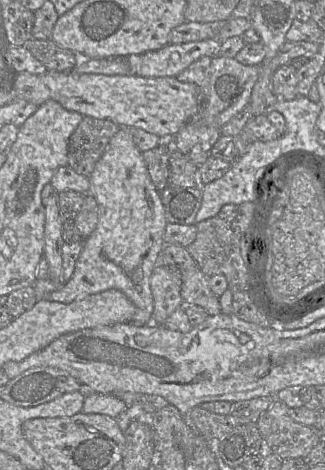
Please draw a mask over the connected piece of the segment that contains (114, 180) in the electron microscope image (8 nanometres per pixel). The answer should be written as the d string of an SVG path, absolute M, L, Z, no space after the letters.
M120 127L111 138L102 157L89 177L89 193L98 204L99 221L94 232L84 240L83 249L76 262L71 279L60 289L49 293L45 300L70 304L86 296L116 289L123 292L136 307L131 323L143 326L152 323L153 296L150 277L154 267L160 262L160 253L164 247L163 234L167 225L160 191L152 183L142 152L134 143L130 129Z

